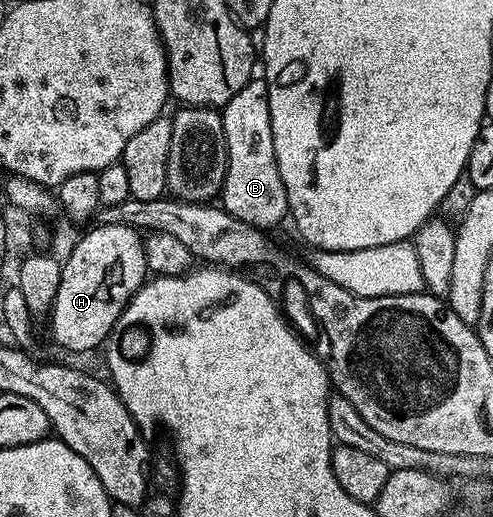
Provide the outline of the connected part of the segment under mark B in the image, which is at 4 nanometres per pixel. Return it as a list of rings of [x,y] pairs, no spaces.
[[[254,76],[242,88],[242,92],[234,92],[234,96],[230,96],[230,100],[222,107],[220,116],[222,120],[222,128],[224,129],[224,139],[226,140],[226,148],[228,149],[228,163],[226,164],[226,174],[224,176],[224,187],[220,189],[218,195],[219,201],[222,203],[226,212],[230,212],[230,216],[234,216],[238,220],[242,220],[246,224],[258,227],[259,230],[265,232],[271,231],[271,226],[276,226],[280,221],[289,217],[290,211],[288,208],[288,201],[286,200],[286,188],[282,184],[282,176],[278,172],[278,164],[274,156],[274,132],[270,124],[270,104],[268,103],[268,83],[264,81],[263,77]]]

